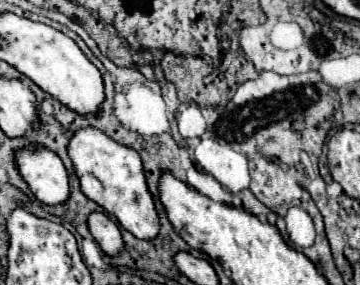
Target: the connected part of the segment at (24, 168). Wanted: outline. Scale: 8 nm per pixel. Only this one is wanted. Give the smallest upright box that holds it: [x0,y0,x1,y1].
[16,147,68,205]

